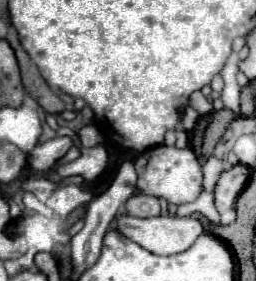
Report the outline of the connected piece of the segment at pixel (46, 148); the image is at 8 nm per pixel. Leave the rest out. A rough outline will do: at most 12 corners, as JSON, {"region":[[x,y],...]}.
{"region":[[67,138],[37,144],[27,154],[29,166],[43,172],[55,168],[71,146]]}

